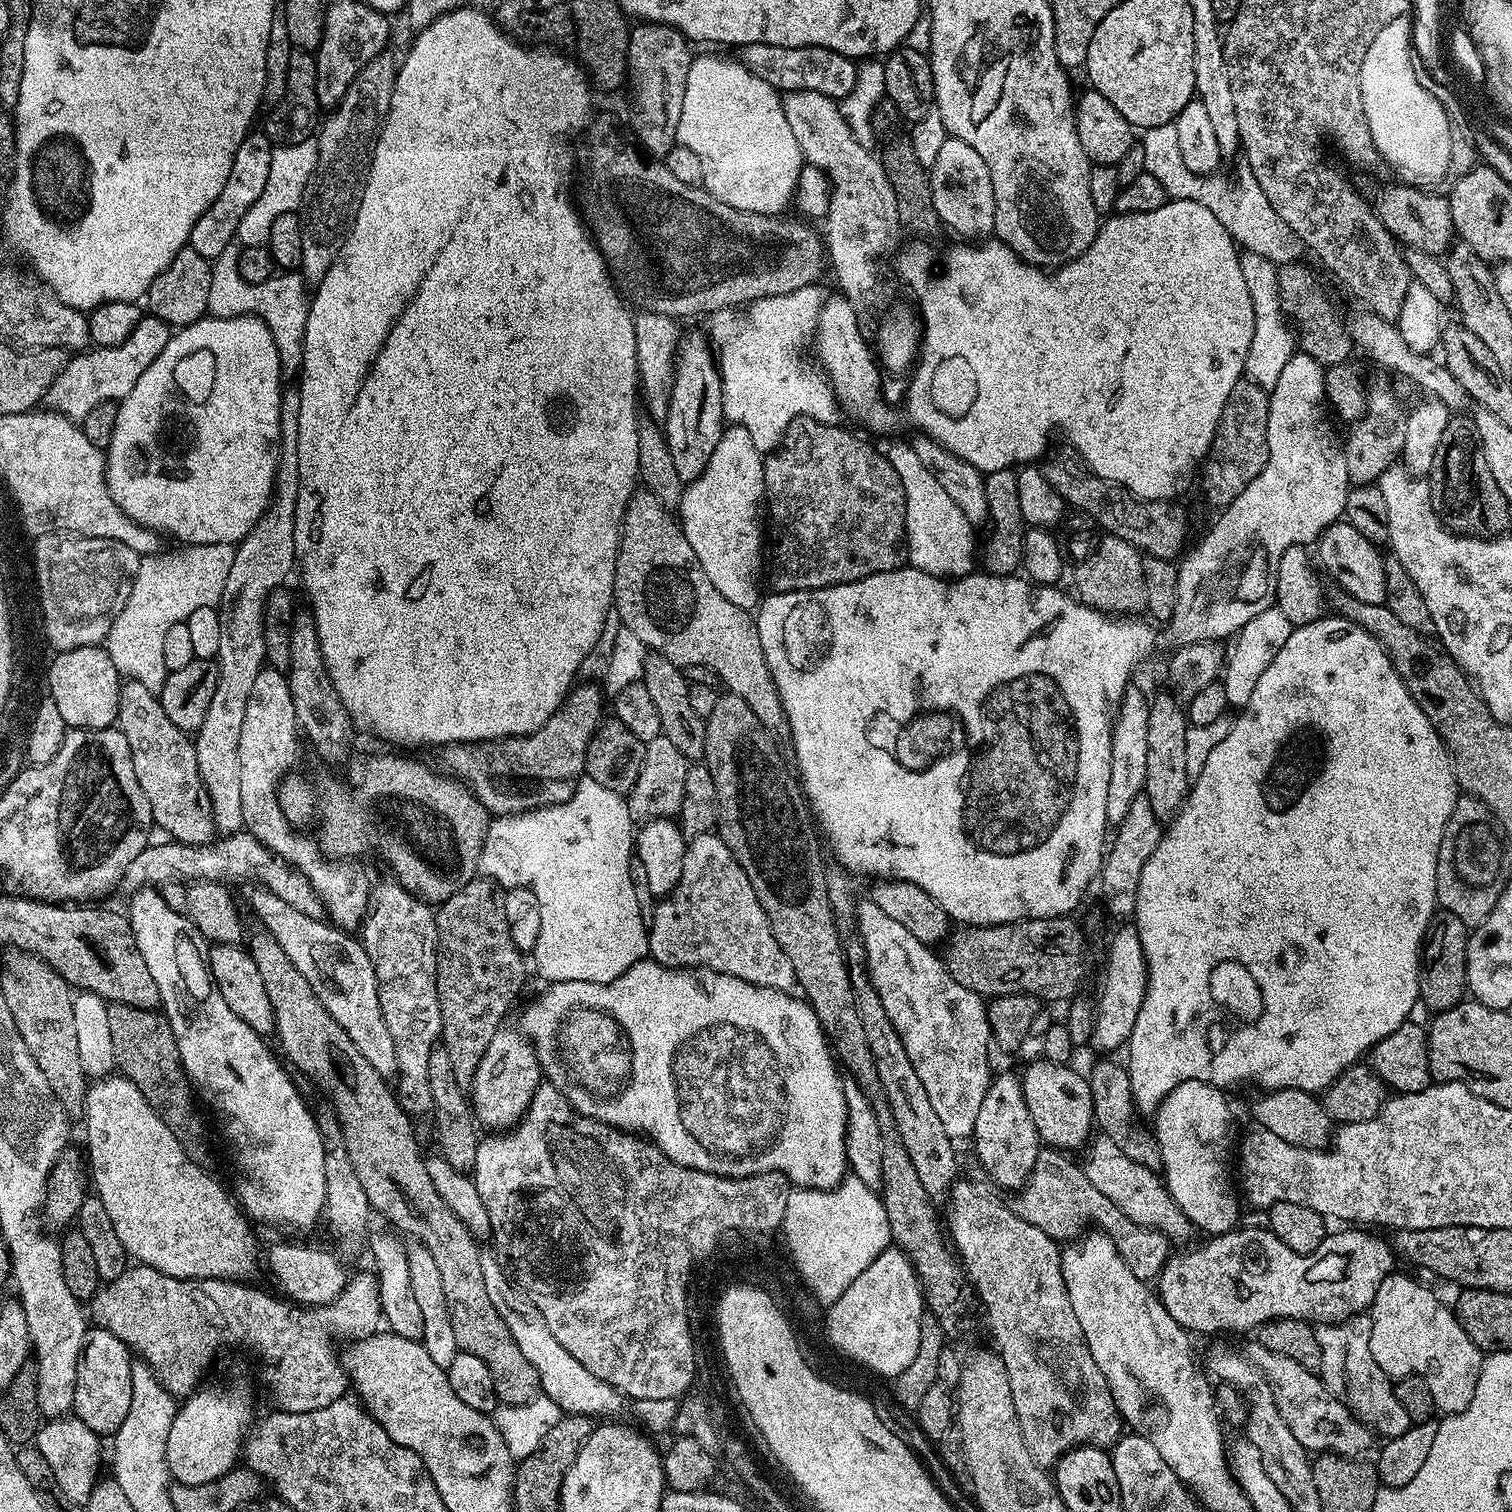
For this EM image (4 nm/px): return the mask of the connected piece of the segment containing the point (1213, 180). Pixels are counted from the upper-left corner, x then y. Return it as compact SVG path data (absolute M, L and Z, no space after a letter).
M1175 123L1145 128L1142 136L1144 137L1139 143L1142 146L1142 154L1146 154L1144 171L1154 174L1156 181L1171 199L1193 200L1206 206L1206 210L1210 210L1210 214L1214 214L1214 218L1222 222L1224 229L1241 249L1262 254L1271 264L1295 264L1301 259L1300 254L1304 254L1306 250L1304 245L1292 235L1282 218L1274 214L1274 206L1270 206L1266 194L1262 194L1262 186L1258 186L1258 178L1254 178L1251 168L1241 167L1236 181L1233 184L1224 184L1220 174L1199 176L1188 169L1186 162L1182 162L1182 150L1178 148L1178 130Z

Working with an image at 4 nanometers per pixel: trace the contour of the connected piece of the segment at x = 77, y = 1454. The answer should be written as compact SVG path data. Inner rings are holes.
M74 1414L63 1418L45 1419L36 1431L34 1441L34 1446L40 1451L42 1458L50 1462L50 1470L54 1470L54 1478L62 1494L66 1494L66 1498L70 1498L74 1503L83 1505L87 1504L101 1475L100 1444L102 1444L101 1437Z

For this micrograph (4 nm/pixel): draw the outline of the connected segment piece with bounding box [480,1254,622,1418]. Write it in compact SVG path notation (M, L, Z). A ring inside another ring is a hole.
M481 1255L482 1282L485 1283L486 1294L493 1303L499 1317L510 1330L511 1337L525 1355L526 1360L534 1366L539 1375L541 1391L553 1399L560 1410L567 1415L597 1418L612 1418L622 1411L618 1406L618 1392L612 1385L600 1380L584 1366L551 1333L542 1312L534 1306L528 1295L507 1276L506 1268L495 1255Z

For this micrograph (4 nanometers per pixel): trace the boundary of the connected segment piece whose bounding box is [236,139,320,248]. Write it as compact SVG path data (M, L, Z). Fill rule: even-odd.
M315 139L303 140L297 144L281 144L273 147L270 158L270 174L266 178L266 187L250 210L238 222L236 240L246 248L263 248L270 238L270 226L274 226L274 218L287 212L296 212L301 207L304 191L318 166L319 143Z

